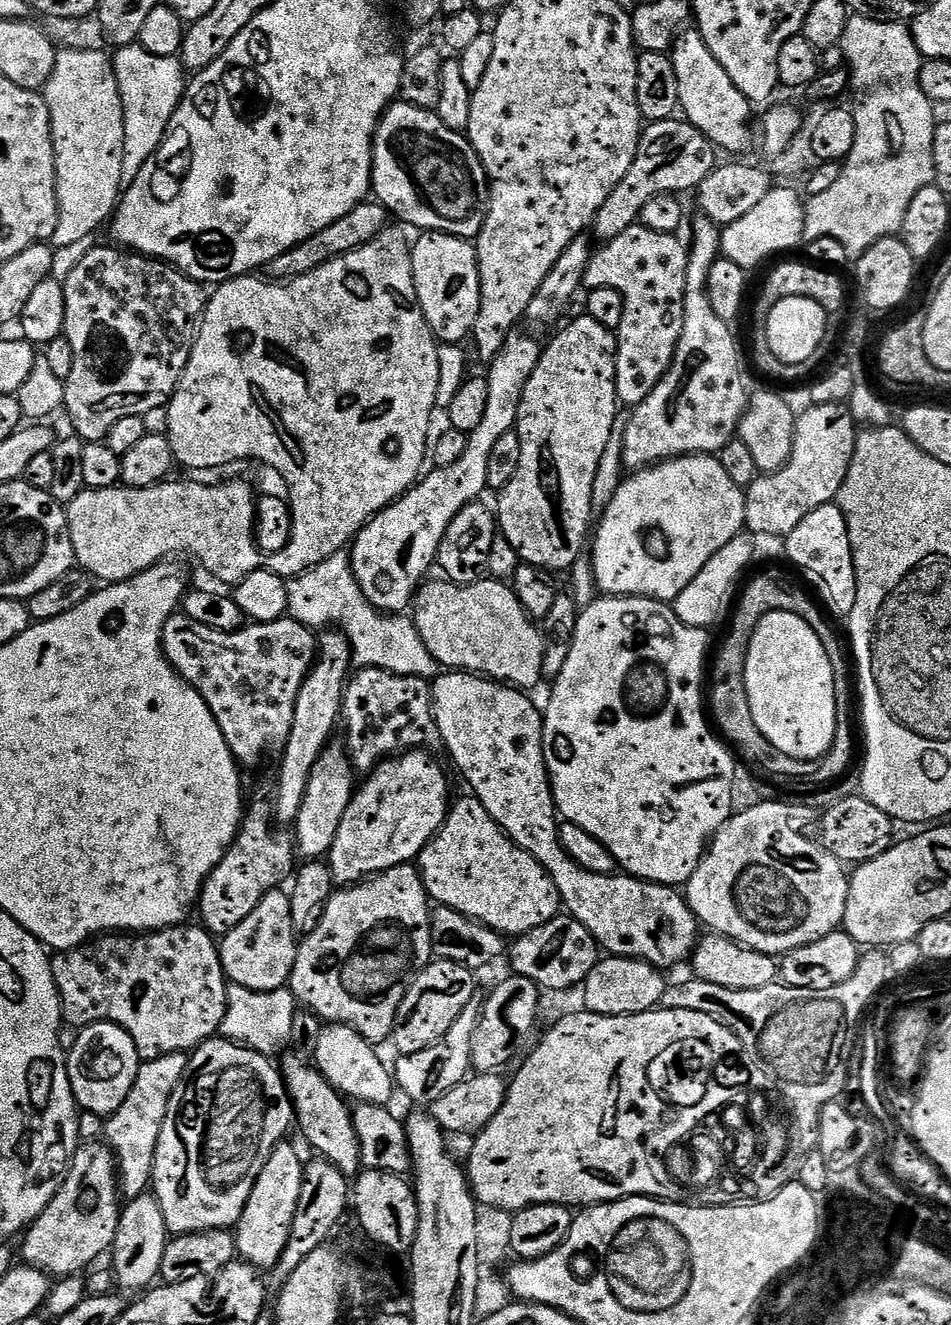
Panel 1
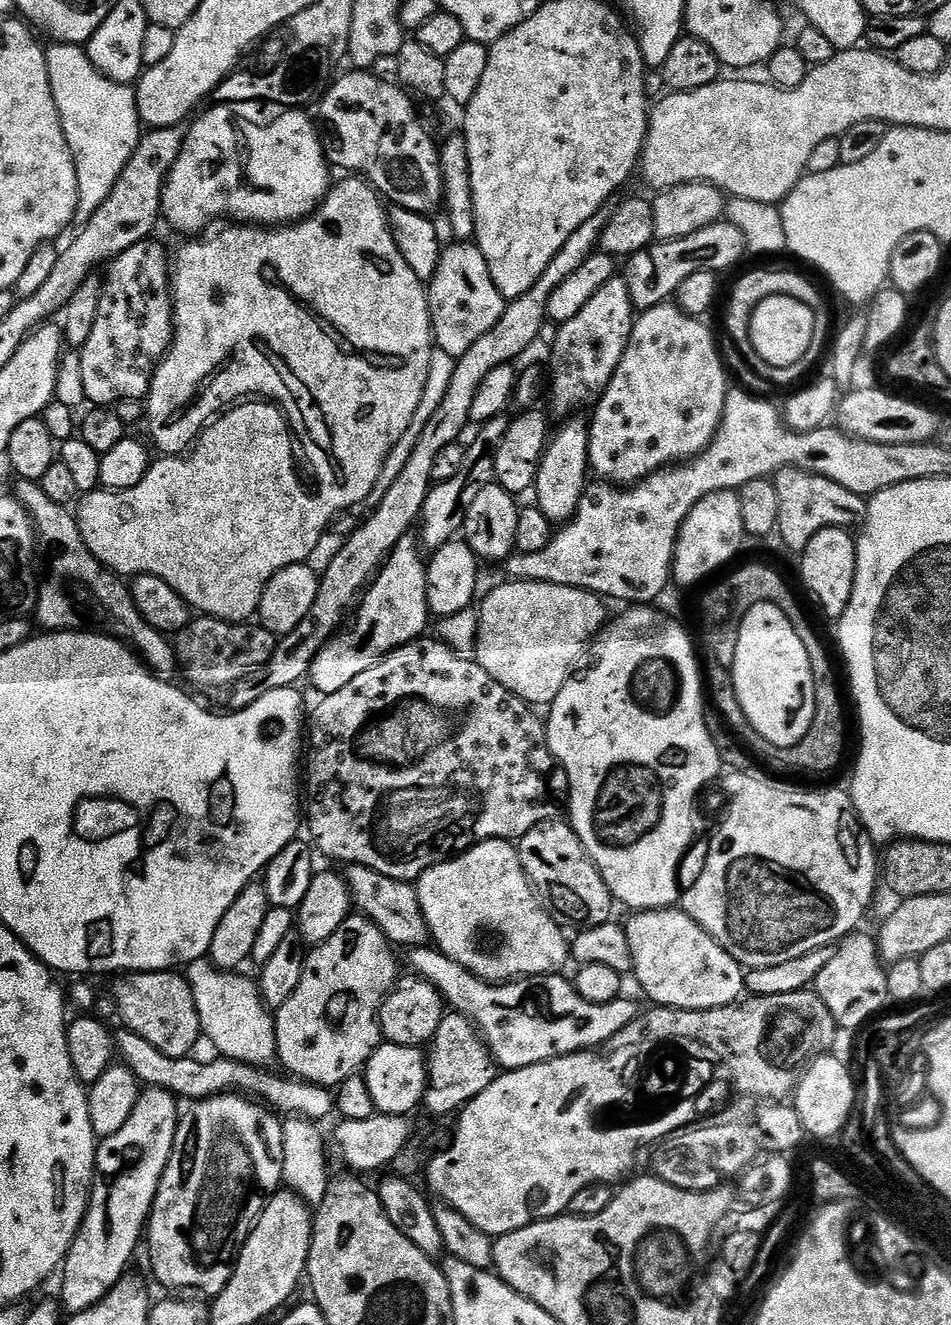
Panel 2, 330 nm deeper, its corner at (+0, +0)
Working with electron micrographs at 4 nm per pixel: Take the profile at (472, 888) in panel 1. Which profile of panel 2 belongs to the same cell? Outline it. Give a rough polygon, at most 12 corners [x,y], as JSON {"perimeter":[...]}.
{"perimeter":[[511,840],[422,873],[435,947],[479,979],[551,976],[569,937]]}

